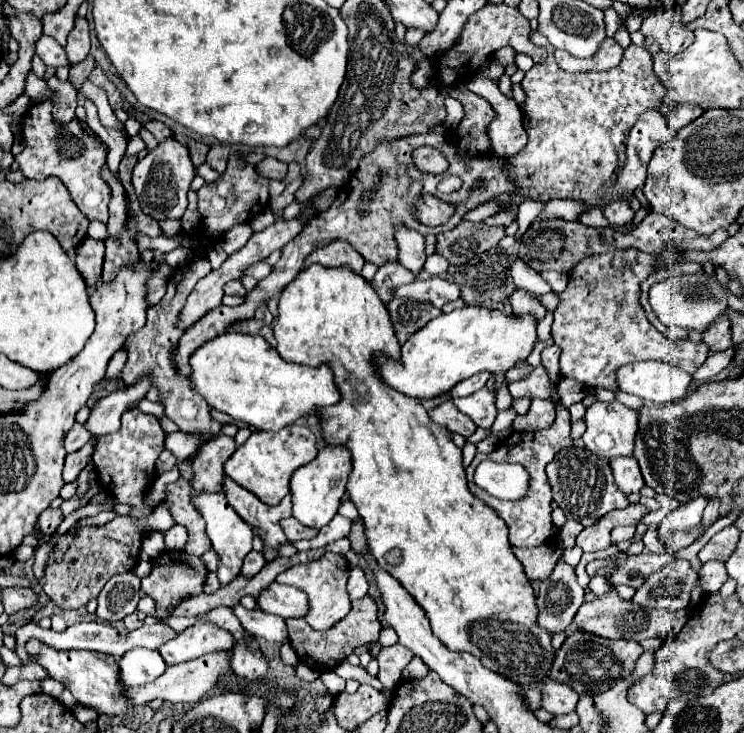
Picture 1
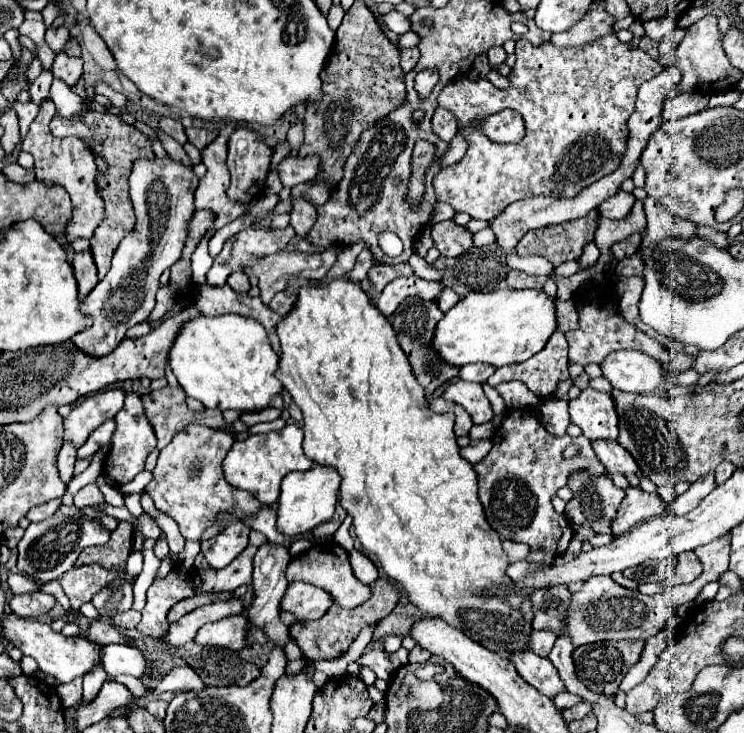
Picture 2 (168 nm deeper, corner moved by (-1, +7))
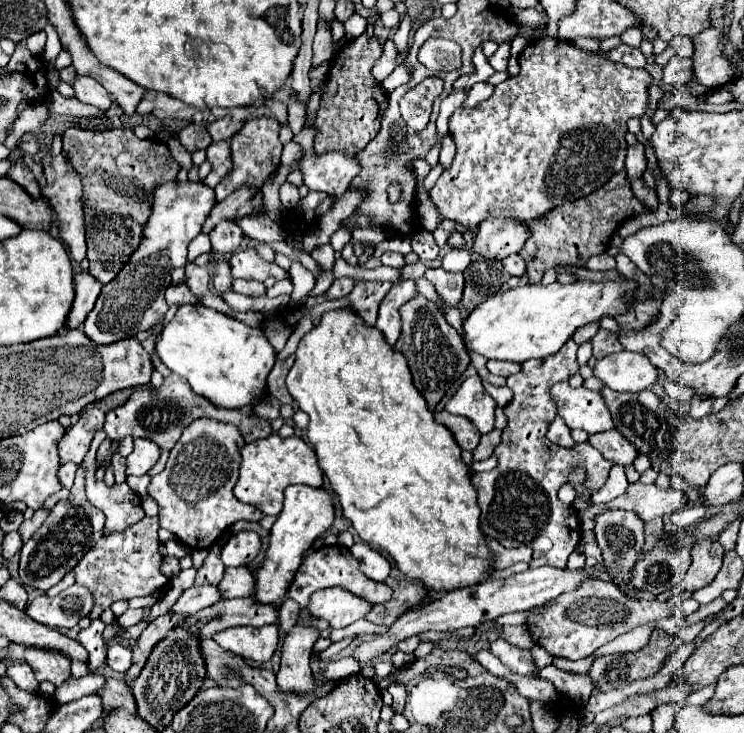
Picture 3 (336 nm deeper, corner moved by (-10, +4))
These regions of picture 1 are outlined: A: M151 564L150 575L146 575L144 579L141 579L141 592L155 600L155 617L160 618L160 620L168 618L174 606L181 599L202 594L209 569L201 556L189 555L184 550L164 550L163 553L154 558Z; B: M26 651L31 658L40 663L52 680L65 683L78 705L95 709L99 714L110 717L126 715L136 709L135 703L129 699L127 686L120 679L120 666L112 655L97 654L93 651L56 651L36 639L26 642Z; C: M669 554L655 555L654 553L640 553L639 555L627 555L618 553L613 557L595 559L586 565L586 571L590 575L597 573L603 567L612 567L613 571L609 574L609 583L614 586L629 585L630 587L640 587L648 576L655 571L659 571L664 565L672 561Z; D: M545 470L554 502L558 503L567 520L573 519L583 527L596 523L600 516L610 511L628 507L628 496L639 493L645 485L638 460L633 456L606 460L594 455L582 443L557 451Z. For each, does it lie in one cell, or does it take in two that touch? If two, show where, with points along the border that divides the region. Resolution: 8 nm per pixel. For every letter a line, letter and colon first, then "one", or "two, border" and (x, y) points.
A: one
B: one
C: one
D: two, border (609, 460), (608, 465), (611, 468), (615, 484), (627, 496)

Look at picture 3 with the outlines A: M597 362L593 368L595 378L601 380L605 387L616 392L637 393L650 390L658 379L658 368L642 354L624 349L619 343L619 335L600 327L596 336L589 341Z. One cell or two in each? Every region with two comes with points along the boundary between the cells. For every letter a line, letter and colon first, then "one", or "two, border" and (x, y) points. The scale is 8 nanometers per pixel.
A: two, border (625, 350), (612, 352), (604, 358), (597, 360)

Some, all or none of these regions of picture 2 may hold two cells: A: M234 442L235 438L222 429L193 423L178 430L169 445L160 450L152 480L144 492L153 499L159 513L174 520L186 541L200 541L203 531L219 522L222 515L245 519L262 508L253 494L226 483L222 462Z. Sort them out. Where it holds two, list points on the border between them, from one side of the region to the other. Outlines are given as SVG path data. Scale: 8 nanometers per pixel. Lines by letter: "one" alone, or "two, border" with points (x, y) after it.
A: one

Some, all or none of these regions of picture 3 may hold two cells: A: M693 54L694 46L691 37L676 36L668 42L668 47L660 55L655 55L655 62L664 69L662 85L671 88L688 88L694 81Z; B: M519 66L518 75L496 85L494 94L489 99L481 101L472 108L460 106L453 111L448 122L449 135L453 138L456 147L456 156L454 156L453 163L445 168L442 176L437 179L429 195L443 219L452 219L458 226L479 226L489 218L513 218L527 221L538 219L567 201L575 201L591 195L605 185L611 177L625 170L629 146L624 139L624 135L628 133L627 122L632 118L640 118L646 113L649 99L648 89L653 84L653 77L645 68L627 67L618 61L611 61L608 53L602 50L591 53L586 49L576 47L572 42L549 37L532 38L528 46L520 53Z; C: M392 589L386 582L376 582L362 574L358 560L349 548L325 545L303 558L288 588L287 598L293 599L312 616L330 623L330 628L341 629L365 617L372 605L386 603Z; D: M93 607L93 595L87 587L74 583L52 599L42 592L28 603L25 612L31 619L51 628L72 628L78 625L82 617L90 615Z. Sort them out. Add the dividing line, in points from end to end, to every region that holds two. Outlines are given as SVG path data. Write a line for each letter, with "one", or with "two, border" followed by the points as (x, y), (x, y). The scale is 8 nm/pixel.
A: two, border (691, 58), (675, 54), (663, 66)
B: one
C: two, border (371, 605), (364, 598), (341, 586), (330, 586), (317, 590), (308, 599), (305, 607)
D: one

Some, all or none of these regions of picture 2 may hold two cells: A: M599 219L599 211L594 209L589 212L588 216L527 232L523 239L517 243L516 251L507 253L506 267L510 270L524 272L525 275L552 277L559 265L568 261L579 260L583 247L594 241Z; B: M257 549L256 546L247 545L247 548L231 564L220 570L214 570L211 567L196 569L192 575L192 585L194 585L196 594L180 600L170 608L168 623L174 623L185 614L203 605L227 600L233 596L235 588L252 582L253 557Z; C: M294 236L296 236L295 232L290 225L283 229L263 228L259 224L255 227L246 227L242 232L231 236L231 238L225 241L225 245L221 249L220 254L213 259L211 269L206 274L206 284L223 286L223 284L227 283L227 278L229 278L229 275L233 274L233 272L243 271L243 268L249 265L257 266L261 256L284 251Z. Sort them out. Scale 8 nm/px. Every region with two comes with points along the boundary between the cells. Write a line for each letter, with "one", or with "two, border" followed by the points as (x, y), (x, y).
A: two, border (515, 253), (541, 255), (549, 259), (556, 266)
B: two, border (232, 592), (214, 592), (196, 593)
C: one

